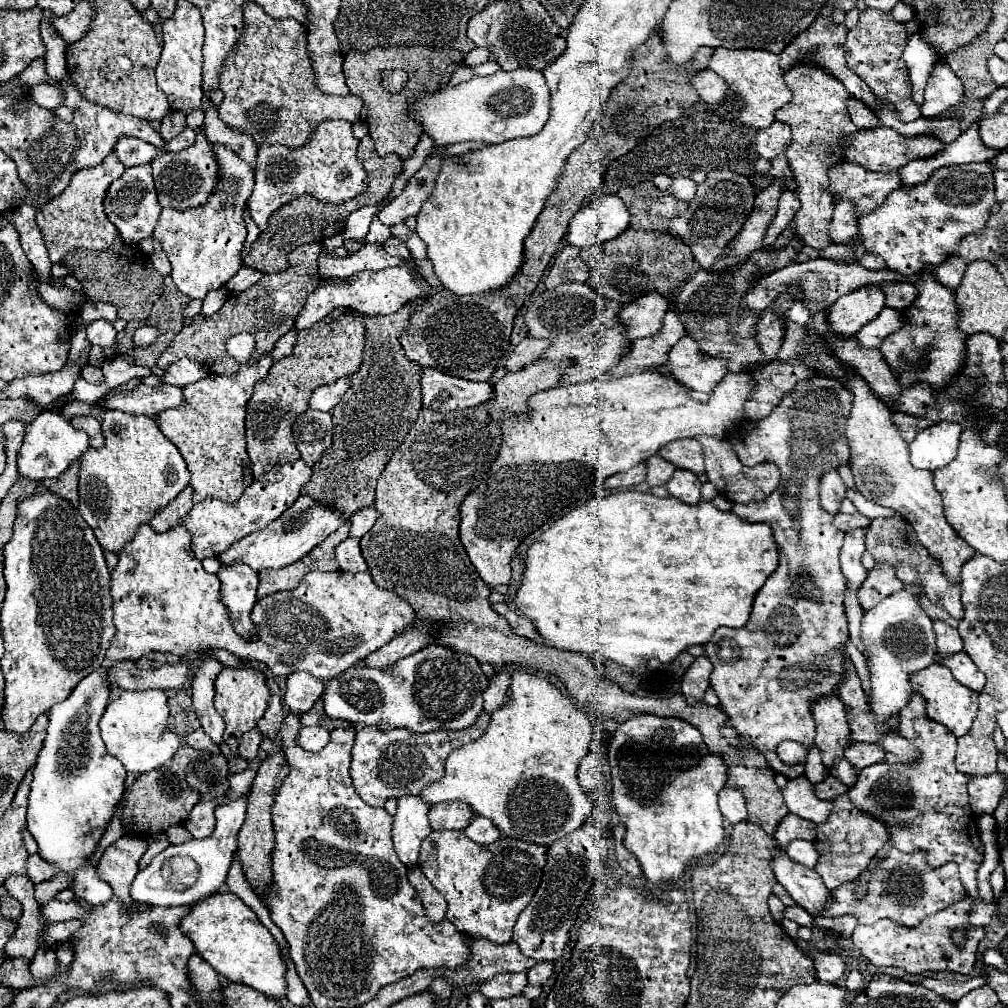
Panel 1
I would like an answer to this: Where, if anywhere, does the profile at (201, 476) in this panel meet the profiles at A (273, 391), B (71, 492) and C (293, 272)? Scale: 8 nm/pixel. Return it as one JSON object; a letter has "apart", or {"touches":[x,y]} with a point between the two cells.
{"A":{"touches":[244,421]},"B":"apart","C":{"touches":[259,357]}}

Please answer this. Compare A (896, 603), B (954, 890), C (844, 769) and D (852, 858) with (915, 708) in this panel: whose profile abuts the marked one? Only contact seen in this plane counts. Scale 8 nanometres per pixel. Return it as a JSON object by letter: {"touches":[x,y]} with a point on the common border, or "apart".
{"A":{"touches":[904,706]},"B":{"touches":[938,866]},"C":{"touches":[855,781]},"D":{"touches":[869,814]}}

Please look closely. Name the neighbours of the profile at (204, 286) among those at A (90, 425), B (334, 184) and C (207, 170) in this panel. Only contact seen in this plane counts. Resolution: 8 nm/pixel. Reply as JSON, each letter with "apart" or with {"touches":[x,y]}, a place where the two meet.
{"A":"apart","B":{"touches":[252,188]},"C":{"touches":[210,190]}}

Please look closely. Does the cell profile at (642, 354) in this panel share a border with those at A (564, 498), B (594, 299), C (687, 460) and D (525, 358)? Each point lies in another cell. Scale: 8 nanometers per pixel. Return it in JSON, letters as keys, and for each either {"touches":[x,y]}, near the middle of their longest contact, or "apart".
{"A":{"touches":[640,370]},"B":{"touches":[622,358]},"C":"apart","D":"apart"}

